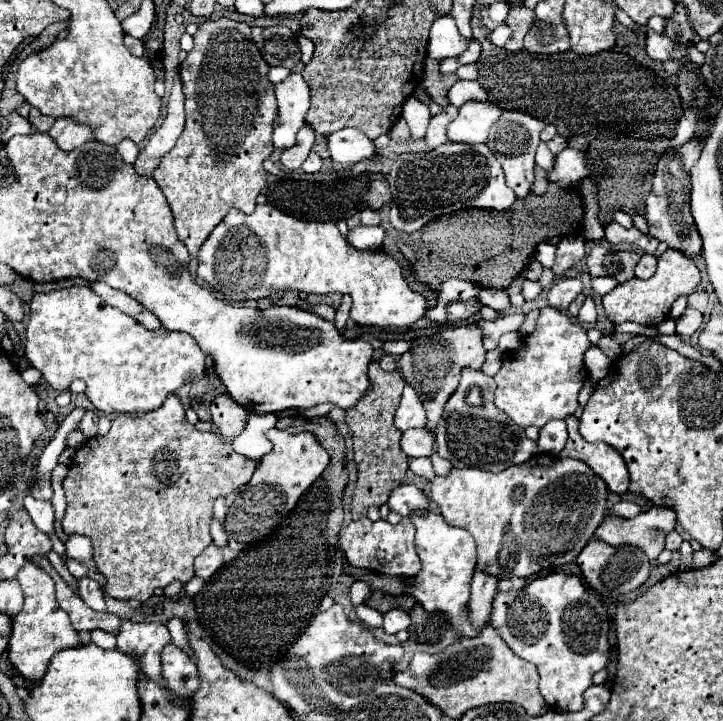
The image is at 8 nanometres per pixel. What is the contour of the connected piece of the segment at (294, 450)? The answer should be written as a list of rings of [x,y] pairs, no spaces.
[[[271,428],[265,434],[273,442],[273,450],[259,460],[253,478],[237,492],[225,518],[225,532],[229,536],[229,548],[235,552],[245,550],[249,544],[263,540],[273,528],[277,528],[285,516],[295,508],[301,494],[319,478],[329,464],[327,450],[317,444],[311,432],[287,434],[285,430]]]

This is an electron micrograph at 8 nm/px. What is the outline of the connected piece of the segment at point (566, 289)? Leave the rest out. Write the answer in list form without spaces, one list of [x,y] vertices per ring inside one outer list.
[[[559,278],[547,292],[547,300],[551,308],[565,312],[569,304],[581,294],[581,280],[577,278]]]

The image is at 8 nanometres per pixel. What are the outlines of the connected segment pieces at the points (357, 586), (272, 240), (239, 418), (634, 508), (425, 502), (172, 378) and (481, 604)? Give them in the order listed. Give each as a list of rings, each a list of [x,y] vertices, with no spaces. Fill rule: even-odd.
[[[357,580],[357,582],[349,588],[349,594],[351,594],[351,602],[353,602],[355,606],[361,606],[361,604],[365,604],[365,602],[371,598],[371,588],[369,588],[365,582]]]
[[[261,204],[253,214],[243,214],[231,210],[209,234],[199,250],[199,278],[209,282],[215,290],[223,292],[229,300],[259,300],[273,292],[297,290],[303,294],[331,294],[341,292],[353,298],[353,308],[349,318],[359,326],[377,326],[377,328],[405,328],[415,320],[423,318],[427,310],[427,300],[423,294],[413,292],[403,276],[403,268],[397,258],[385,250],[359,250],[351,246],[335,222],[307,222],[283,214],[271,204]]]
[[[219,394],[211,402],[211,416],[211,422],[219,428],[219,432],[227,438],[233,438],[243,432],[249,412],[241,408],[235,400],[231,400],[227,394]]]
[[[621,501],[615,504],[609,511],[611,515],[622,518],[633,518],[642,513],[639,505],[628,501]]]
[[[403,484],[401,488],[395,488],[387,500],[387,506],[401,514],[401,516],[409,516],[409,512],[413,510],[427,510],[429,508],[429,498],[425,498],[425,494],[413,486],[413,484]]]
[[[71,286],[47,294],[33,294],[29,308],[31,316],[25,342],[25,354],[29,362],[41,370],[47,384],[57,392],[67,390],[73,380],[83,380],[87,384],[85,394],[91,404],[111,418],[119,414],[137,416],[153,412],[165,402],[169,392],[175,392],[185,382],[197,380],[205,374],[205,354],[189,334],[167,330],[151,332],[131,316],[105,304],[89,286]]]
[[[475,572],[469,598],[469,620],[475,630],[481,630],[491,614],[491,602],[497,592],[497,578],[485,572]]]

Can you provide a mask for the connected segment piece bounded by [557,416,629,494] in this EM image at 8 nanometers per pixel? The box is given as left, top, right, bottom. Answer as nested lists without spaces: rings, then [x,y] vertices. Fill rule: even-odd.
[[[567,416],[565,422],[569,424],[569,440],[561,454],[565,458],[577,458],[585,462],[599,478],[605,480],[607,488],[615,494],[623,494],[629,488],[629,472],[623,462],[623,456],[605,442],[587,442],[579,434],[579,420],[577,416]]]

